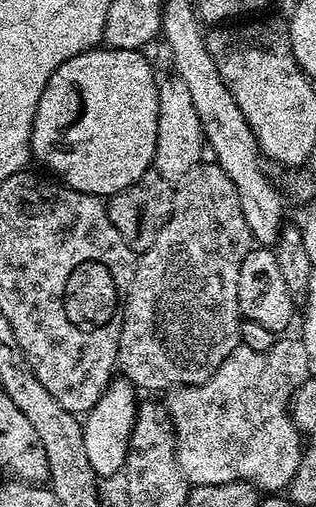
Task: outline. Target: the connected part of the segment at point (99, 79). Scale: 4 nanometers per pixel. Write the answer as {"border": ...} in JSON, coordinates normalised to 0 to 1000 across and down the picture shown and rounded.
{"border":[[[272,97],[212,116],[161,148],[111,219],[92,290],[101,308],[114,316],[120,310],[161,339],[184,341],[168,345],[222,373],[342,393],[415,369],[415,361],[478,331],[497,280],[503,160],[497,152],[484,154],[484,136],[459,108],[430,97]]]}

